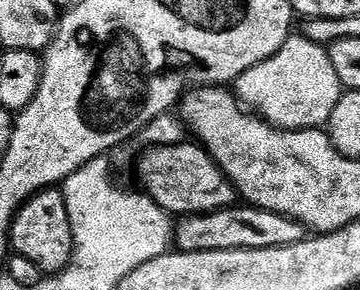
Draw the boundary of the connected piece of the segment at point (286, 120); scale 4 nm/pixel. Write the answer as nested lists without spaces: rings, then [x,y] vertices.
[[[292,35],[276,55],[241,73],[236,82],[239,102],[277,129],[314,131],[325,126],[343,92],[336,67],[332,67],[329,48],[312,43],[305,35]]]

